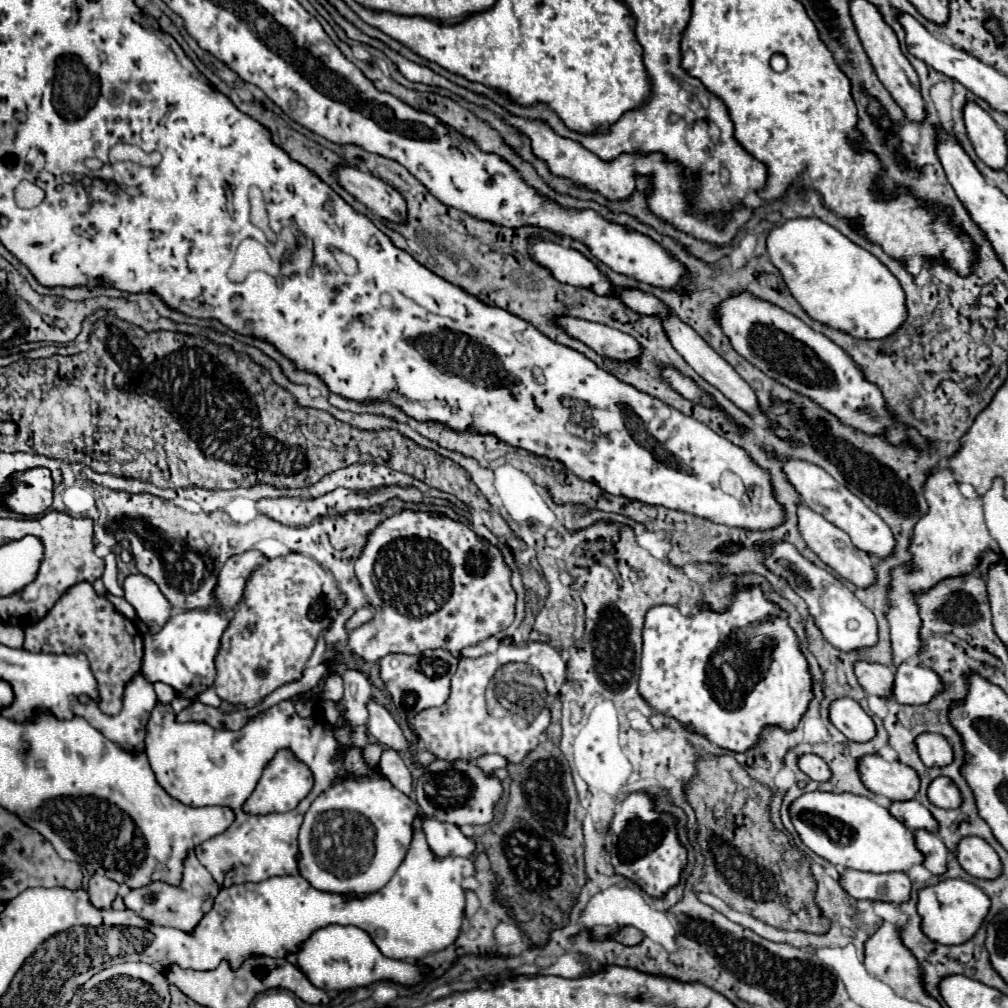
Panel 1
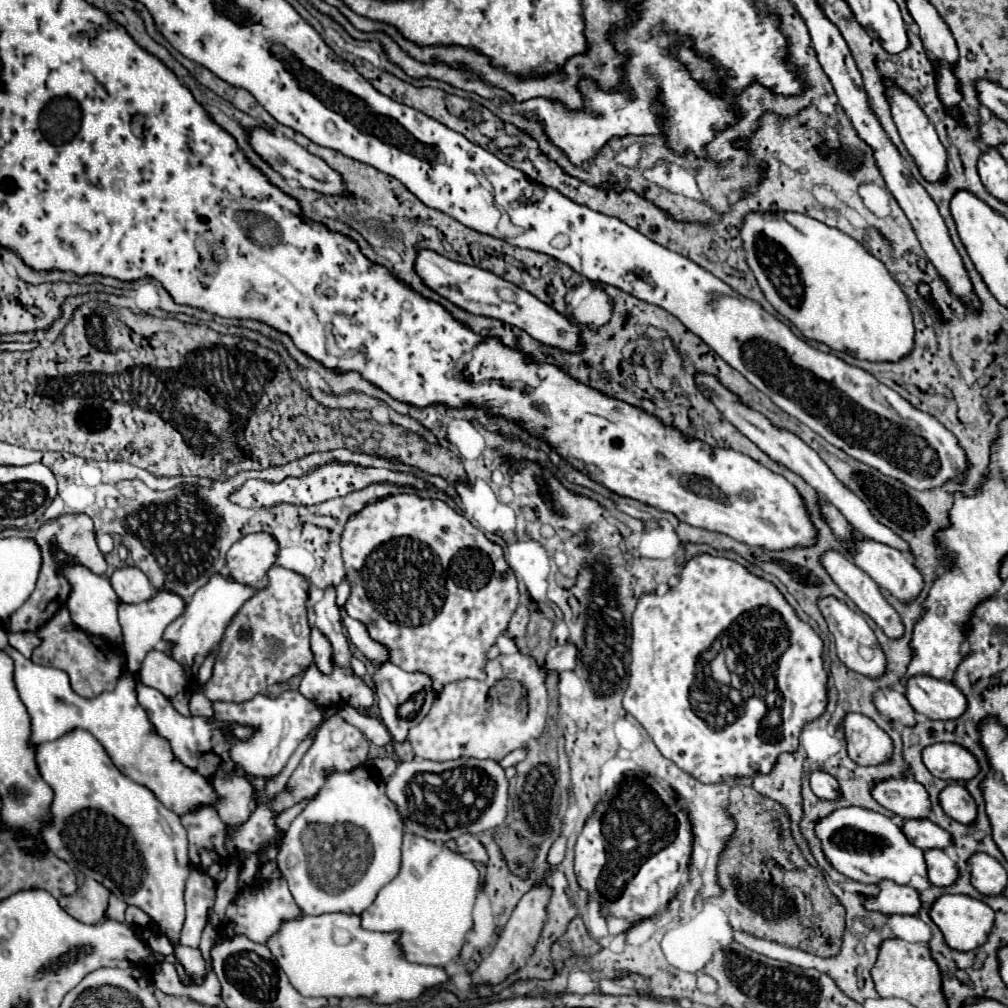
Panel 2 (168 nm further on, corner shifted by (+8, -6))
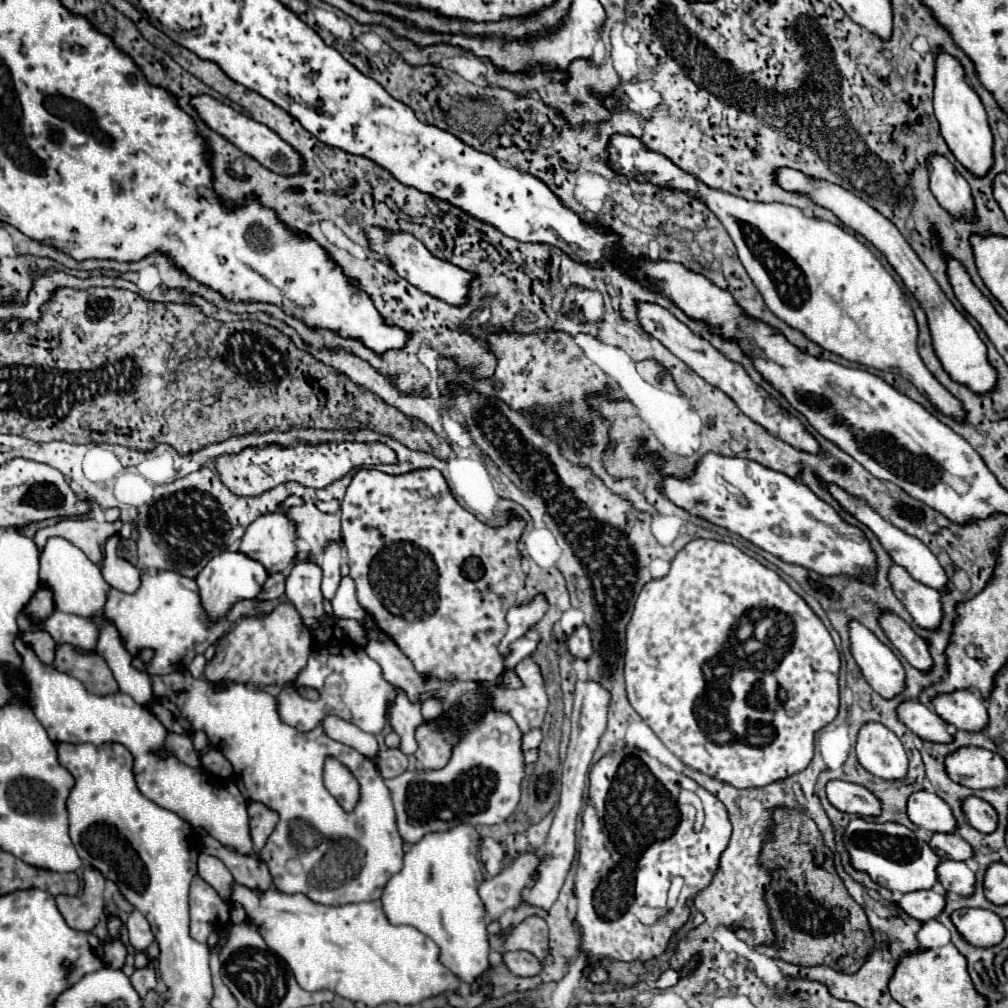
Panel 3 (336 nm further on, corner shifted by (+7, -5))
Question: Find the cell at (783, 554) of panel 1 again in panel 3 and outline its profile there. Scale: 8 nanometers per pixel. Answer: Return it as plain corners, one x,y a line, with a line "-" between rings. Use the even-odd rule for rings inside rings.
849,621
849,643
851,655
859,665
865,681
881,695
893,697
905,687
905,671
895,653
883,645
873,631
863,623

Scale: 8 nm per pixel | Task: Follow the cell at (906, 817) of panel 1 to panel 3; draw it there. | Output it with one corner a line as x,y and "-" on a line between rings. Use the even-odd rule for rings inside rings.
933,833
929,845
941,859
965,861
973,855
973,851
969,849
969,843
961,841
961,837
957,837
957,833

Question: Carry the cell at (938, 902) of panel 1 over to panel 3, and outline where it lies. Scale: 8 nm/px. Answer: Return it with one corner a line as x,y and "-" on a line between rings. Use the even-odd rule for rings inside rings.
957,909
951,913
951,921
957,927
957,933
975,947
993,947
1005,937
1001,919
989,909

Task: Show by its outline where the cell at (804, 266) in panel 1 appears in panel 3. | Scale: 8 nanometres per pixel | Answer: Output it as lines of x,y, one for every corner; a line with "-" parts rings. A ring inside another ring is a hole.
629,135
611,137
609,153
615,173
701,197
725,225
745,271
779,319
831,353
909,379
941,413
961,417
961,403
939,385
919,357
917,321
899,283
853,233
807,217
791,205
755,203
709,189

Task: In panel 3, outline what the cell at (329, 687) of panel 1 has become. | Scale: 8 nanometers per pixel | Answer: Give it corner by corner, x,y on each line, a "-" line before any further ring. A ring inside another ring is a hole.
297,561
291,575
287,577
287,597
289,601
293,601
293,605
297,607
297,611
301,613
303,623
309,629
321,629
321,621
325,619
325,611
323,611
323,595
321,595
321,569
319,565
315,565
313,561

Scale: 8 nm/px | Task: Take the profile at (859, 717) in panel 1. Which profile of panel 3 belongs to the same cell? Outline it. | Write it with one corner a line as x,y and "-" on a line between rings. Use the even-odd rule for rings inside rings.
863,723
857,735
857,759
881,779
901,779
907,773
907,755
893,731
881,723

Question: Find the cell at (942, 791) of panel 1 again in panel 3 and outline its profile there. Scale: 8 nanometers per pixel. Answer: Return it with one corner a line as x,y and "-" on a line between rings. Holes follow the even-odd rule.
965,797
961,807
963,807
963,813
967,817
967,823
973,829
977,829
981,833
995,831
995,827
997,827
997,813
995,813
995,809
987,801
981,801
979,797

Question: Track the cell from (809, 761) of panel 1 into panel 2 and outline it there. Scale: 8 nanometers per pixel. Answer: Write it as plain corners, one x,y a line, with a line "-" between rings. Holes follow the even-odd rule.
820,770
812,772
812,776
810,776
810,786
812,786
812,792
814,792
818,798
822,798
822,800
836,800
836,798
840,796
836,778
832,778
832,776
826,774
826,772
820,772

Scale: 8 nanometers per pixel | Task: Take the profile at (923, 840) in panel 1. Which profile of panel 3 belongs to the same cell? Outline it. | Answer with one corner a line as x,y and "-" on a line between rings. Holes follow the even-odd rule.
941,859
941,863
937,865
937,877
945,891
953,891
957,895
973,893
975,873
963,861

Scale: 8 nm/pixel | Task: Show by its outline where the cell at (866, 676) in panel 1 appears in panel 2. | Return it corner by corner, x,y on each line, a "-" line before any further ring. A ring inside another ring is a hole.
886,688
876,692
874,696
874,704
878,708
878,712
886,718
890,718
892,722
904,724
904,726
914,726
916,724
916,712
912,710
910,702
904,698
902,692

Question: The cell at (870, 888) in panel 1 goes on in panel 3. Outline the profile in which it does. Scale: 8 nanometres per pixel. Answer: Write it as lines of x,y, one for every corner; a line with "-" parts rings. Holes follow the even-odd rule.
913,891
905,893
897,905
913,919
917,921
929,921
935,919
941,909
945,907
945,897
935,891

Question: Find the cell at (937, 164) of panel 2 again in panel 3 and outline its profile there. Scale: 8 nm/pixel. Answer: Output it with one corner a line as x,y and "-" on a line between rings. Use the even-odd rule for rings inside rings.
931,153
927,155
927,167
929,167
929,187
931,193
935,195
935,199
939,201
939,205
943,209
947,209
949,213
953,213
953,217
967,217
973,219
973,197
971,197
971,189
969,183
955,171
955,167
949,163
949,159
941,153

